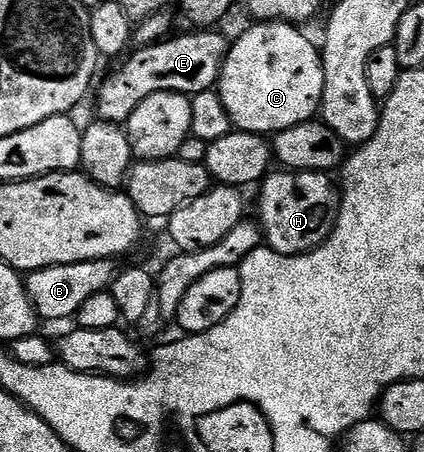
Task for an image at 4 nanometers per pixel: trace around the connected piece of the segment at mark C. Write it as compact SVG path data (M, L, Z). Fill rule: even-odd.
M261 22L251 24L236 42L234 39L230 43L217 89L235 130L243 130L246 134L274 136L285 128L310 122L320 113L325 84L323 56L320 47L316 43L314 46L299 30L302 29L298 25L289 22Z

